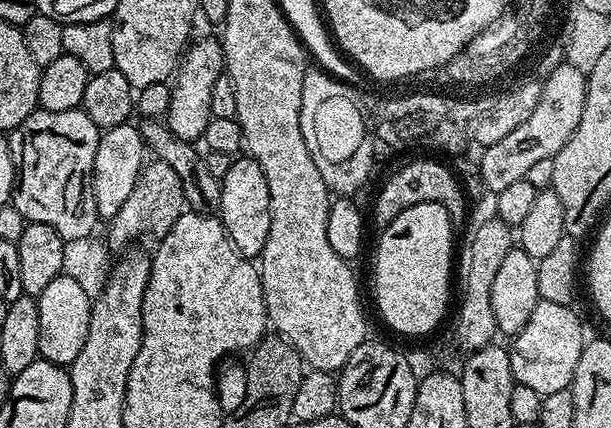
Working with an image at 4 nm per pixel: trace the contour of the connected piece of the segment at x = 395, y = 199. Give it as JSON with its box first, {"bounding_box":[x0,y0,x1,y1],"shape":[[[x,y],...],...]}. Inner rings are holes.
{"bounding_box":[371,161,465,230],"shape":[[[409,161],[382,183],[377,202],[373,205],[373,217],[371,213],[372,224],[374,221],[378,230],[385,229],[395,219],[399,219],[407,207],[416,207],[419,203],[439,203],[447,207],[447,215],[454,227],[461,227],[465,221],[465,193],[456,175],[437,161]]]}

